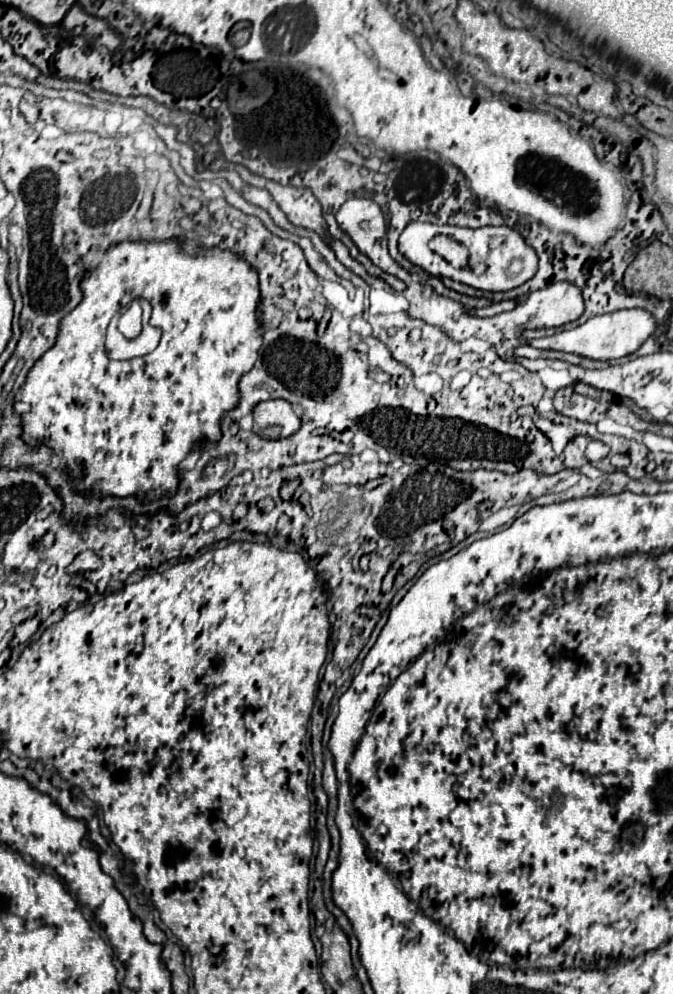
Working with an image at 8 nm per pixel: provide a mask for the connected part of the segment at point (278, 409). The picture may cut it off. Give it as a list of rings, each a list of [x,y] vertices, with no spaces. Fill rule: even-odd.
[[[284,399],[262,401],[254,409],[254,431],[264,439],[284,439],[294,435],[302,427],[292,411],[292,405]]]

